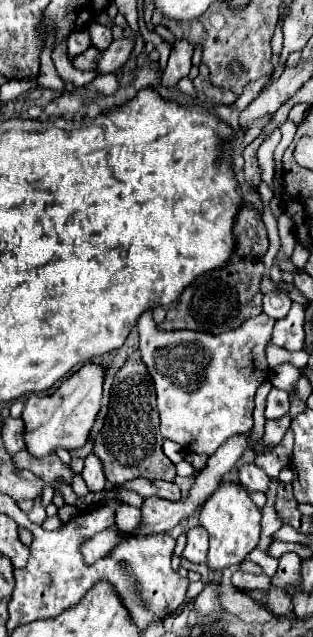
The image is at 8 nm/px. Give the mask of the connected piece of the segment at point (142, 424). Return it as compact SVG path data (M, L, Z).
M140 350L128 356L124 366L114 374L112 390L110 390L110 404L108 414L104 418L104 428L94 438L92 454L96 454L102 462L104 476L110 486L122 486L128 480L134 478L146 478L146 480L174 480L176 478L176 466L164 456L162 452L162 438L160 438L160 420L156 414L156 392L152 386L152 380L148 378L148 372L144 370L144 362L140 360Z

